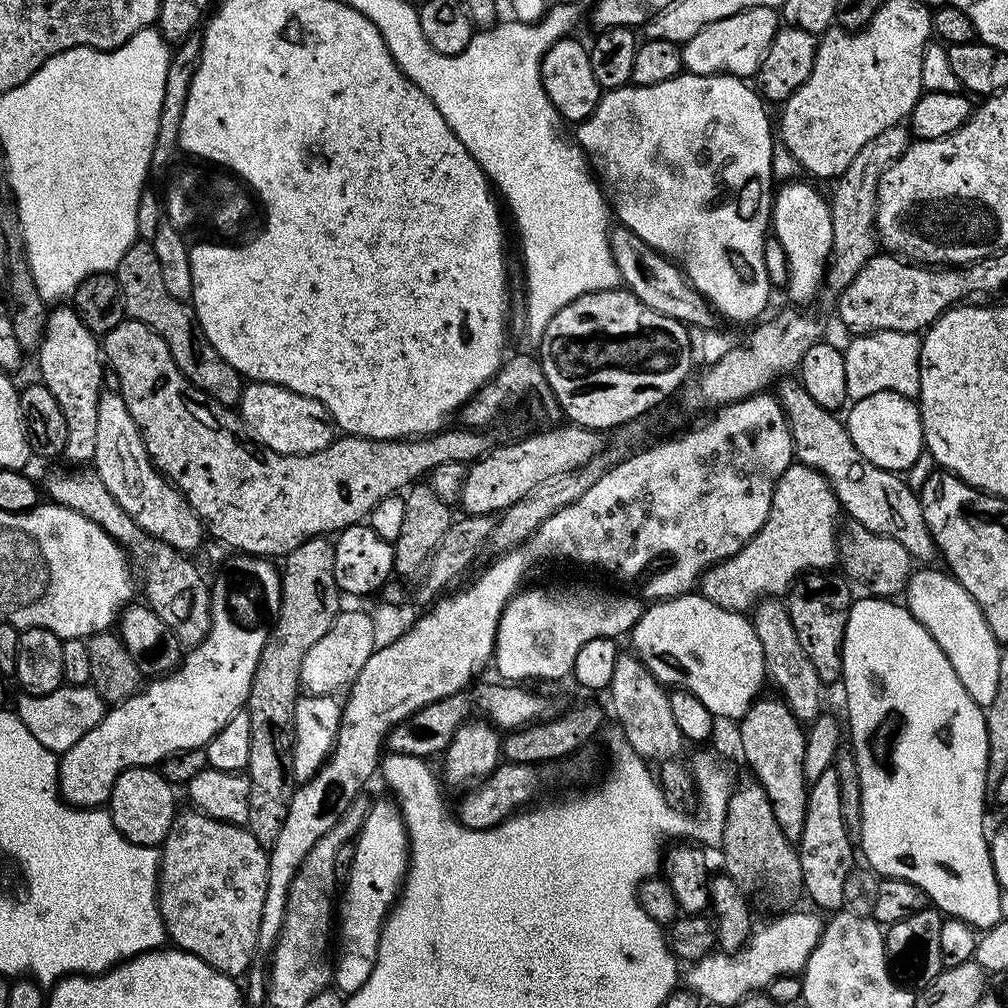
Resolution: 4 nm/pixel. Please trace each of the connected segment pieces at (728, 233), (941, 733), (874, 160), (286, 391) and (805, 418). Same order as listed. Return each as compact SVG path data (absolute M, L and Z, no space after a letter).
M681 74L670 78L670 82L658 82L658 86L642 86L637 88L635 86L629 86L627 88L613 88L605 91L600 97L598 106L594 110L594 114L590 114L584 120L579 121L578 127L580 128L576 132L575 143L578 145L581 152L584 153L593 173L598 177L599 183L602 185L603 191L606 193L607 199L610 201L611 211L614 213L621 225L625 228L629 228L634 234L638 234L638 238L642 238L642 242L649 244L652 249L660 253L661 256L668 257L669 260L675 262L680 271L684 273L688 278L689 284L693 288L697 288L702 293L705 300L712 305L713 309L717 313L720 312L728 320L733 320L736 324L748 324L759 321L761 317L765 315L764 307L768 304L768 295L774 292L774 287L768 281L766 262L764 261L764 241L770 236L770 225L772 223L772 202L774 199L774 177L772 175L772 153L774 151L774 124L768 121L768 112L766 109L765 101L762 99L759 91L751 83L745 82L741 77L729 76L727 74L721 74L718 76L694 76L691 74Z
M867 598L851 601L848 621L844 631L844 644L840 648L840 667L844 700L848 703L848 728L852 731L850 747L856 753L860 781L862 782L862 826L858 837L858 848L870 867L884 878L914 882L928 895L929 901L945 917L961 920L977 930L993 928L1002 917L1000 914L1000 893L1002 891L992 865L992 849L989 837L984 836L984 788L988 783L988 722L986 712L967 693L966 686L955 673L949 660L949 653L935 641L927 629L920 625L907 607L900 608L888 598Z
M903 123L890 126L878 134L878 138L870 138L858 154L854 154L854 162L846 166L846 170L835 181L830 207L832 209L832 256L828 259L826 269L826 288L833 294L839 294L858 278L858 274L878 252L878 237L874 231L874 213L876 211L876 187L880 176L907 150L910 143L910 132Z
M248 382L240 395L238 420L248 427L248 432L259 447L277 452L279 456L305 456L326 450L337 439L338 432L327 412L315 400L297 396L289 388L277 384Z
M784 378L779 381L781 384L778 399L780 407L784 409L784 417L788 419L788 429L792 435L793 457L799 463L819 472L828 481L833 492L836 493L836 503L845 513L849 512L847 515L851 519L857 520L862 526L866 526L866 530L870 530L874 534L882 534L886 538L894 538L894 542L902 545L913 561L920 562L920 560L930 559L931 556L935 557L937 555L936 544L932 541L932 535L926 526L924 507L920 505L919 495L913 489L911 492L900 481L903 479L897 473L882 470L866 458L862 458L862 454L858 454L854 442L850 442L850 434L845 421L837 413L827 412L822 406L818 406L818 402L814 402L814 398L810 398L810 394L806 394L804 387L795 379L788 379L792 378Z

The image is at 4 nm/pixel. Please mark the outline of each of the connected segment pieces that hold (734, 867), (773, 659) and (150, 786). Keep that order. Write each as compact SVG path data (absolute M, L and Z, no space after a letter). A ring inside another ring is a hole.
M747 778L740 785L735 785L732 799L728 801L724 833L719 847L724 848L723 871L738 882L744 895L756 900L772 914L780 914L791 909L796 899L802 896L802 866L800 853L782 834L778 821L774 818L774 810L770 810L770 798L766 798L766 790Z
M765 598L755 605L750 616L758 634L758 642L762 646L764 670L767 679L776 683L777 690L781 692L777 693L794 714L794 718L802 722L813 722L822 715L820 703L824 700L825 689L818 670L814 670L814 662L806 658L806 650L802 650L802 642L798 642L798 634L794 634L794 622L790 622L787 607L780 603L779 599Z
M155 767L128 768L118 778L112 787L112 793L106 805L106 811L112 815L112 821L117 830L131 844L156 848L163 844L170 826L176 821L177 789Z

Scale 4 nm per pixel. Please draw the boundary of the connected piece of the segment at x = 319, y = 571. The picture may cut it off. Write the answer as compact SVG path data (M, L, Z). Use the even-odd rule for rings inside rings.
M327 539L307 540L302 546L288 553L283 564L280 577L280 610L260 655L246 705L250 718L250 758L246 769L250 782L250 814L246 827L266 850L272 848L274 842L278 842L278 834L286 822L286 814L290 814L292 794L298 787L298 782L292 777L292 750L296 746L296 701L302 692L302 658L306 658L310 646L314 646L318 638L329 632L342 611L342 593L334 578L334 547Z

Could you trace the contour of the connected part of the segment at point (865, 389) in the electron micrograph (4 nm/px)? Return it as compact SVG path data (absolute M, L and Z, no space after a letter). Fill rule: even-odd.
M882 330L881 332L865 332L851 337L848 348L843 349L846 362L846 390L849 401L870 398L870 394L879 392L897 392L909 398L920 395L920 341L915 332L899 332L898 330Z

